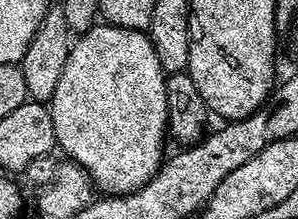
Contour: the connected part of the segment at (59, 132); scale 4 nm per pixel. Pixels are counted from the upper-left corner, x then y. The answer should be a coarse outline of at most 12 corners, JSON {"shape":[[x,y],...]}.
{"shape":[[95,23],[48,101],[99,193],[164,163],[166,77],[149,35]]}

